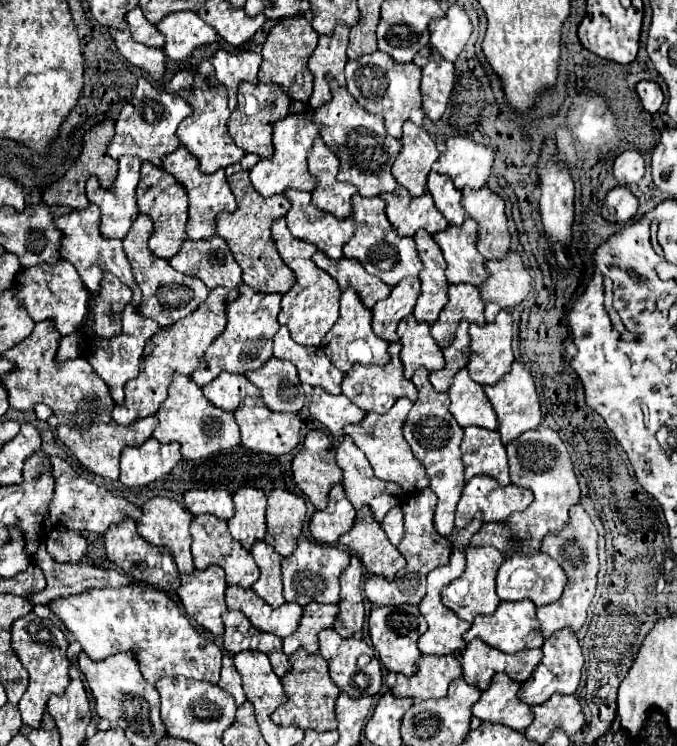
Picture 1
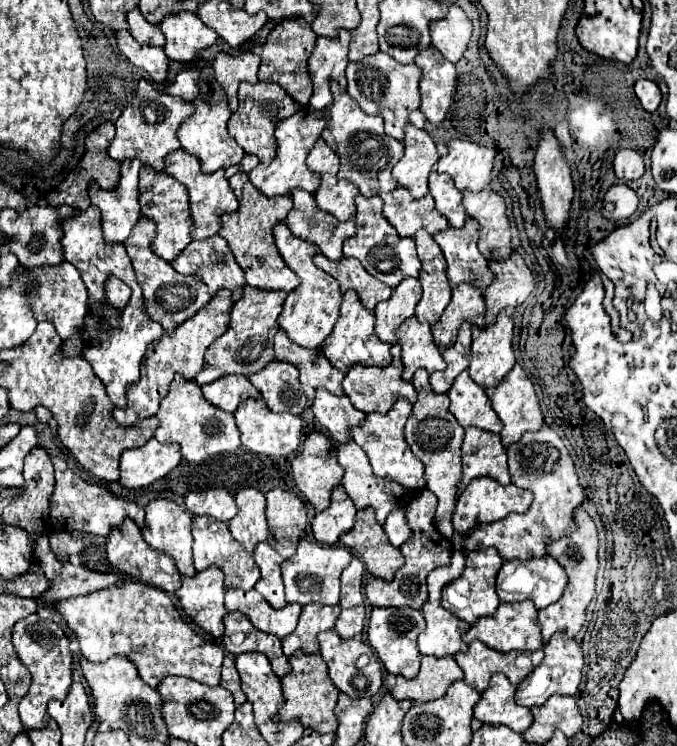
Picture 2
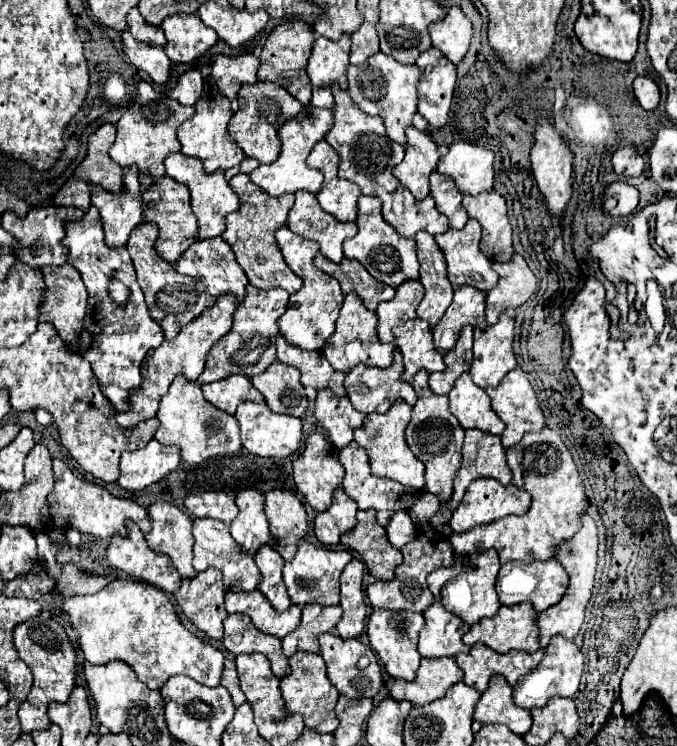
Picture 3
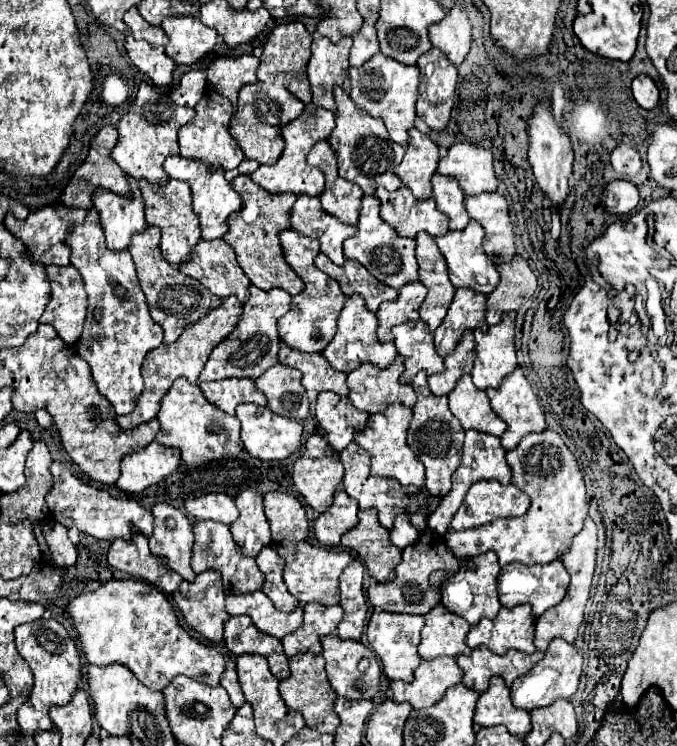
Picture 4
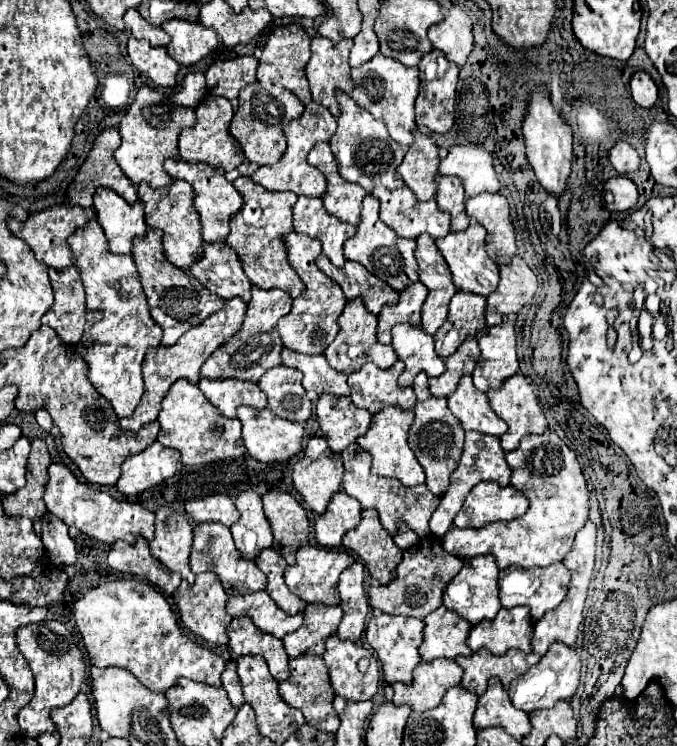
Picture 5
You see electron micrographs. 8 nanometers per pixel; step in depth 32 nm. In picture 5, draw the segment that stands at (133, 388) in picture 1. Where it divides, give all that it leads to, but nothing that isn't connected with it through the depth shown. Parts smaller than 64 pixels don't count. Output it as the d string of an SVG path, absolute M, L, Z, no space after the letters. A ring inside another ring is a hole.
M230 298L226 300L224 308L210 314L204 322L200 322L198 326L186 330L182 334L182 338L172 344L172 346L158 346L154 350L150 350L144 358L144 364L142 364L142 374L144 374L144 394L140 398L140 404L138 408L134 410L132 416L128 418L120 418L118 424L124 428L124 430L138 430L140 426L156 420L158 412L160 412L160 402L162 398L166 396L168 388L178 380L178 378L186 378L188 382L192 384L198 384L200 380L200 368L202 364L210 358L210 354L224 342L228 342L232 338L232 334L240 328L240 320L244 318L244 312L246 312L246 304L240 300L240 298Z

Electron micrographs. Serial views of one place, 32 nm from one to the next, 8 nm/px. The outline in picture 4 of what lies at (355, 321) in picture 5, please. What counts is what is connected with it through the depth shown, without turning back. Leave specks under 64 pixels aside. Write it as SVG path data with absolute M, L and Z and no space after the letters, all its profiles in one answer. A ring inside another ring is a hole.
M348 296L346 298L346 304L338 316L338 330L336 330L336 336L332 338L332 342L326 346L326 350L322 352L324 358L330 362L332 368L348 374L352 372L354 368L358 368L360 364L364 362L370 362L378 368L388 368L392 362L394 362L394 356L396 356L396 346L394 342L386 342L382 344L376 336L376 314L370 312L366 306L364 306L364 300L360 300L360 296Z

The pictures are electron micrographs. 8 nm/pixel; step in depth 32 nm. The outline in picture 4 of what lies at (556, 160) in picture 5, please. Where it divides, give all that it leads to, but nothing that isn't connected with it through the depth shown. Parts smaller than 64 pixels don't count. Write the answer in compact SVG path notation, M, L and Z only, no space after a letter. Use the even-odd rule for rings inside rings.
M546 104L536 106L534 116L528 120L528 136L530 136L528 160L530 160L530 166L534 170L536 182L542 188L542 192L546 194L546 198L554 204L554 208L560 208L570 194L568 178L572 174L572 160L574 160L570 138L568 138L566 130L562 130L556 124L556 120L554 120L554 116Z

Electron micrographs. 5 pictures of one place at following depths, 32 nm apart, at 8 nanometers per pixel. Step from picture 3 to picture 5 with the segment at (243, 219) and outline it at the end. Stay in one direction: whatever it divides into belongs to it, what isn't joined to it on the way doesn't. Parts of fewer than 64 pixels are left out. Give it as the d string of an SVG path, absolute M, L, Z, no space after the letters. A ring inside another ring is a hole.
M240 176L232 184L242 194L244 206L230 218L230 234L226 238L226 244L236 250L242 268L254 286L264 290L280 288L294 298L300 296L304 282L288 264L286 248L282 242L282 236L292 230L292 206L296 204L298 196L294 192L268 192L266 188L254 184L248 176Z

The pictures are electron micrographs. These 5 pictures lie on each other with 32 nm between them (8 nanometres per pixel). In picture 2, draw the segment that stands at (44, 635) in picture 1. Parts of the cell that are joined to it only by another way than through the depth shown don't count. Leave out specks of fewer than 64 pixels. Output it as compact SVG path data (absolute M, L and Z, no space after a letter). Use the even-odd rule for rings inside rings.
M30 614L24 620L18 620L14 624L12 644L14 644L14 650L20 656L22 664L32 674L30 690L20 700L20 718L22 718L22 724L28 730L44 728L48 700L50 698L62 700L66 696L66 692L68 692L68 686L72 684L72 654L68 650L66 634L52 620L44 620L38 614Z

